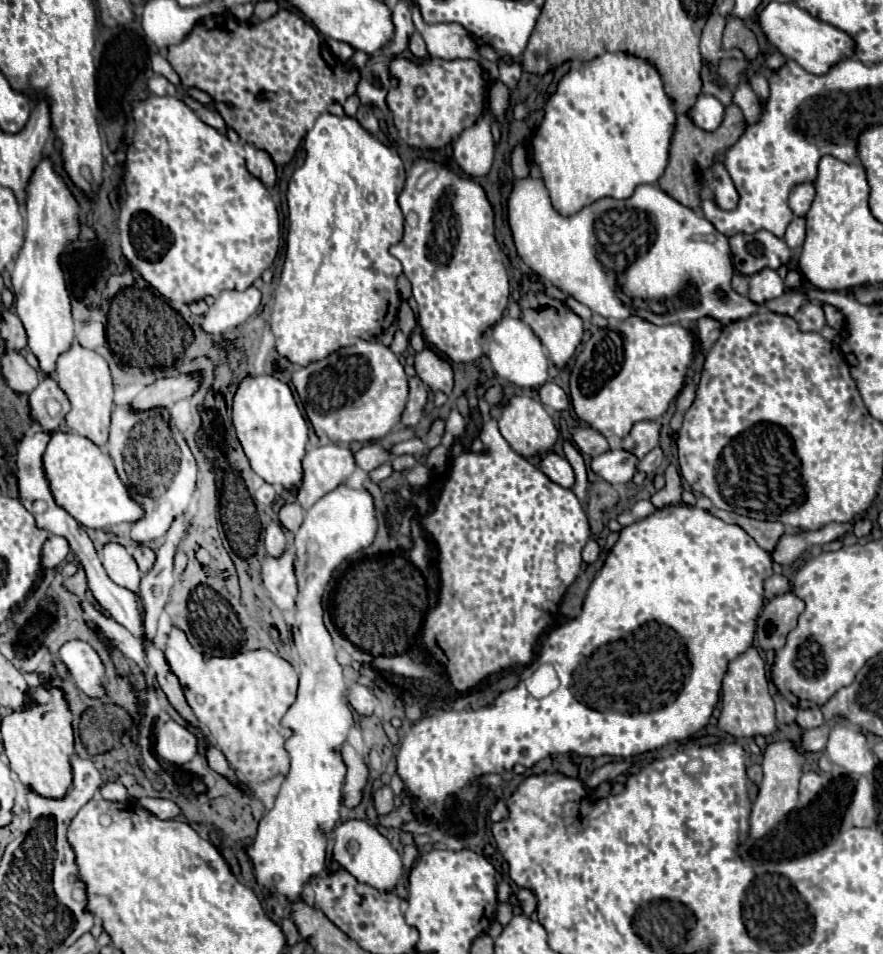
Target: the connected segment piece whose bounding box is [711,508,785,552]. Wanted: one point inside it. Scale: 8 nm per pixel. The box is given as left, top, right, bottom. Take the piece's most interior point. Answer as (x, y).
(765, 533)

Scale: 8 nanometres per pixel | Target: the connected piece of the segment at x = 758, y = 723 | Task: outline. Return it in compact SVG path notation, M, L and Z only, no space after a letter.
M751 646L745 654L735 658L729 664L729 674L723 678L723 694L721 694L721 716L717 726L735 736L735 738L753 738L753 736L771 736L777 732L775 720L775 704L767 690L765 678L765 662L759 652Z

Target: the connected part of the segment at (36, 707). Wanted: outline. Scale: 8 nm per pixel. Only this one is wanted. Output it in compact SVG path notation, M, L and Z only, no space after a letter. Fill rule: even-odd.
M39 674L39 686L29 686L25 692L23 710L13 710L1 720L1 736L11 770L25 788L47 798L65 796L73 774L69 756L73 754L73 714L65 700L65 692L49 686L45 674Z

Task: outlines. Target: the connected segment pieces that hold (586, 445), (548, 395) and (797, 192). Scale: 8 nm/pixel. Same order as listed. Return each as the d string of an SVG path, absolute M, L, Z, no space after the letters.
M575 428L573 430L573 442L587 456L599 456L611 448L607 444L607 440L593 428Z
M545 382L539 388L539 398L545 406L551 406L553 410L565 410L569 406L569 398L567 394L553 382Z
M799 184L791 190L789 194L789 206L795 216L805 216L807 210L811 208L811 202L815 198L815 188L813 184Z

